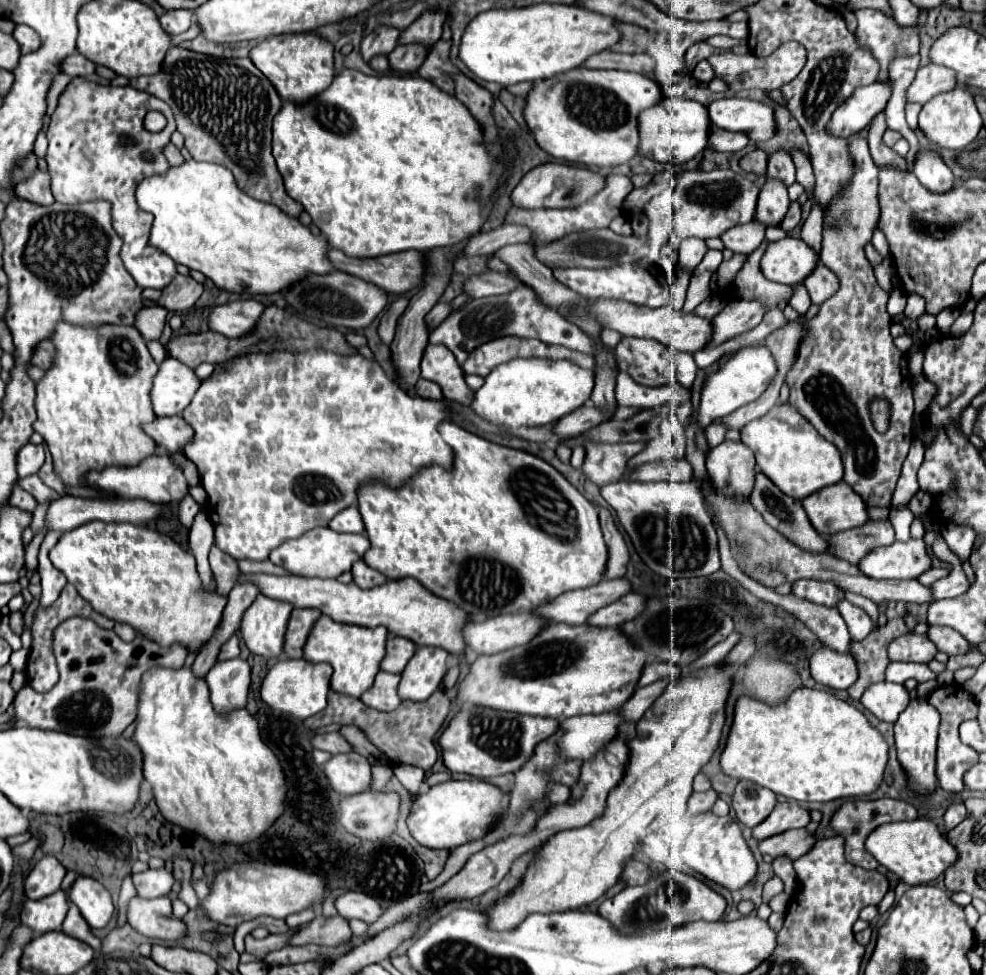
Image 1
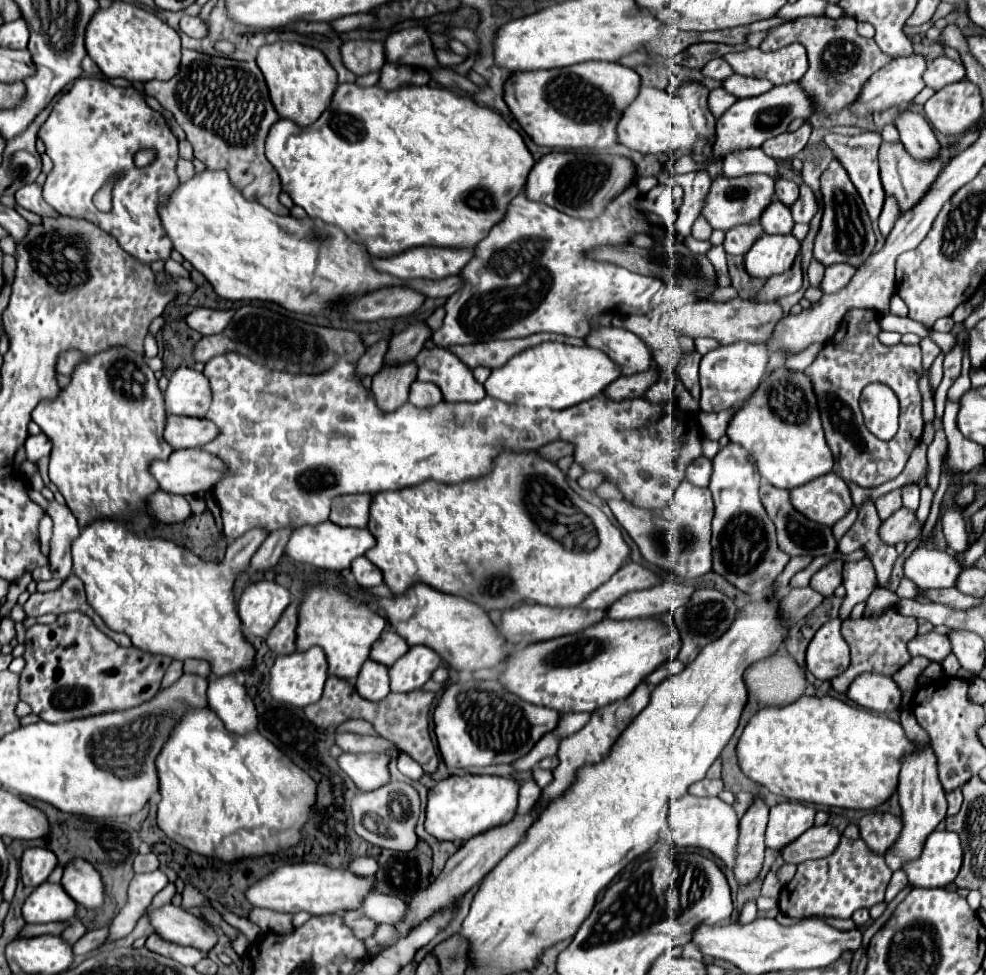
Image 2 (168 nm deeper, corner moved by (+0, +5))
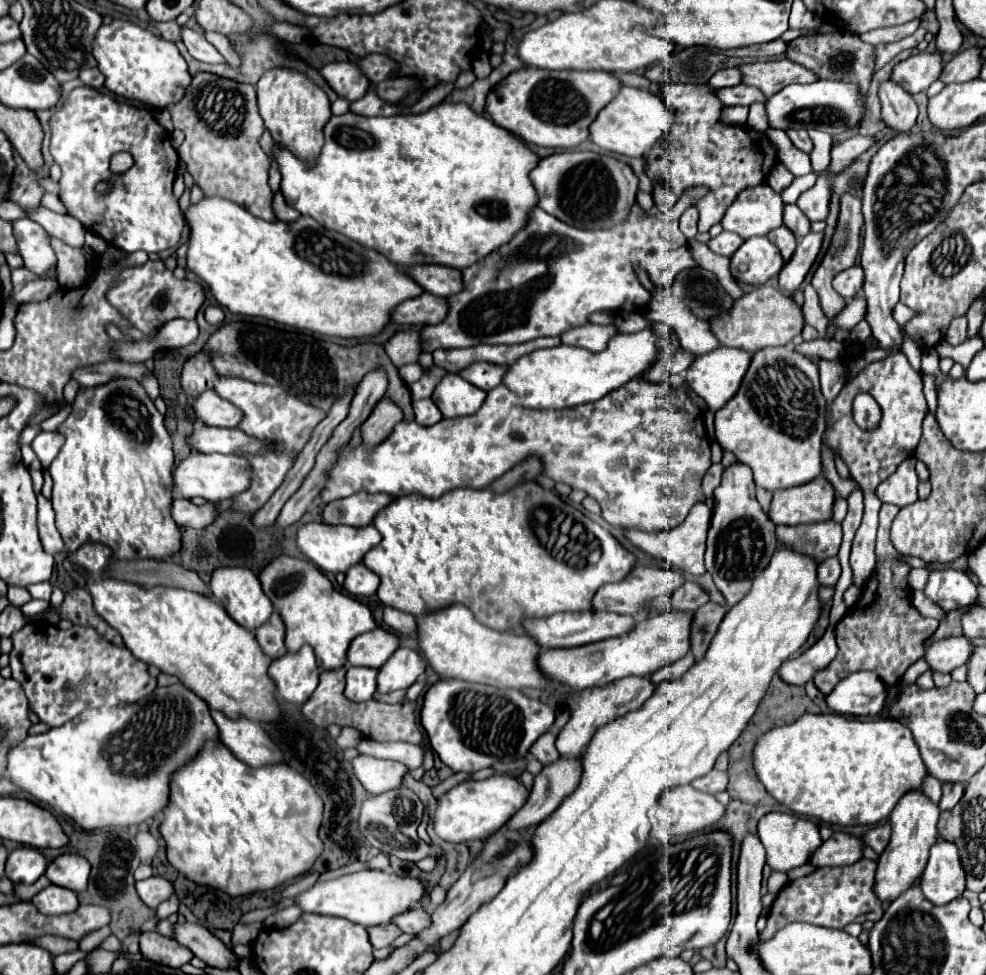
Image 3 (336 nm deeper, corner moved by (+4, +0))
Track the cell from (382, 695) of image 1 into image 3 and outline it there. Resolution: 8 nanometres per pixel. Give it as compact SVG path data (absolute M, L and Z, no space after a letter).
M349 668L345 696L353 702L371 700L377 690L377 670L373 668Z

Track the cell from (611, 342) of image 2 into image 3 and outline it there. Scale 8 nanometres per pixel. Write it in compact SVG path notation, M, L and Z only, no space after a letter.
M587 322L581 328L569 328L569 332L563 332L561 334L561 342L599 352L599 350L603 350L607 346L607 340L611 336L615 336L615 334L617 334L617 330L615 330L613 324L597 326L597 324Z

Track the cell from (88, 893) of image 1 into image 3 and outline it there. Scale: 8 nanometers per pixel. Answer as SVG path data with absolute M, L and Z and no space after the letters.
M59 854L45 870L45 876L63 888L83 892L87 888L91 864L79 854Z

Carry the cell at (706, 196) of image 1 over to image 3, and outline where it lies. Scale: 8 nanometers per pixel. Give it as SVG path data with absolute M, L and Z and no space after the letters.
M767 184L743 190L727 208L723 230L739 234L743 240L751 236L767 236L771 230L783 226L783 200Z

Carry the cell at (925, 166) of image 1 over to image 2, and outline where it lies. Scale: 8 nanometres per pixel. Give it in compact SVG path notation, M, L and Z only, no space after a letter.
M909 109L903 111L897 117L895 127L899 129L901 143L905 145L905 151L913 159L931 161L937 155L941 155L941 145L939 145L939 141L935 137L931 125L917 111L909 111Z

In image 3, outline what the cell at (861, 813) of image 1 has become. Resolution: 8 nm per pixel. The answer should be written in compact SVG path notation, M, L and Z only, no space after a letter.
M881 824L863 836L865 844L871 846L877 854L881 854L885 850L885 846L889 844L889 838L891 838L891 824Z

